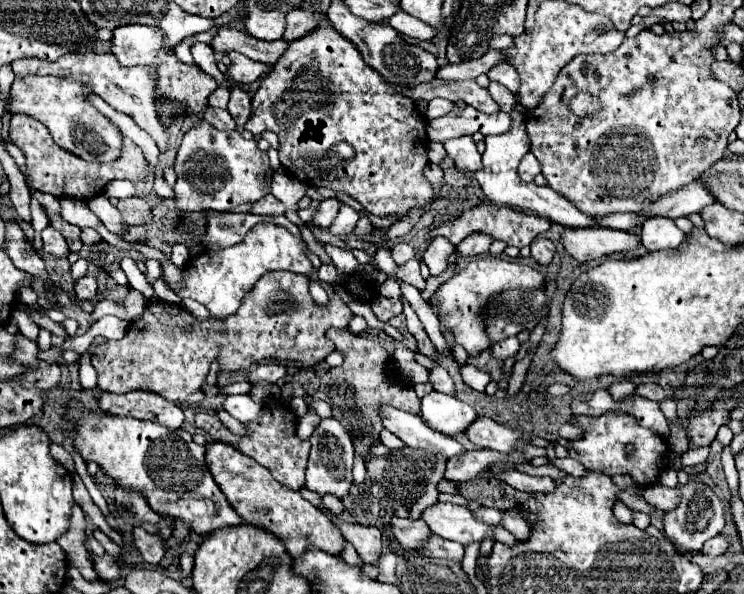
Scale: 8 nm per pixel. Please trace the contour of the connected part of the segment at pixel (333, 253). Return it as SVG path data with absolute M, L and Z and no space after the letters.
M325 244L327 248L327 254L331 256L333 264L337 266L337 270L341 274L353 274L359 266L357 258L351 254L351 250L343 250L343 248L337 248L337 246L331 246L331 244Z

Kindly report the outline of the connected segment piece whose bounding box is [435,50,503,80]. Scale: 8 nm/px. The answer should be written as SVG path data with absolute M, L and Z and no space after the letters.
M491 50L477 60L461 60L457 64L447 62L439 68L435 76L443 80L471 80L477 78L479 74L487 74L499 62L503 62L503 54L499 50Z

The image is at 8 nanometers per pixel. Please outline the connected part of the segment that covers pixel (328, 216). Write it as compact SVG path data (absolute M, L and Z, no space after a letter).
M329 198L329 200L323 200L313 216L313 224L315 226L321 226L321 228L329 228L331 222L335 220L337 212L339 212L339 206L341 202L337 198Z

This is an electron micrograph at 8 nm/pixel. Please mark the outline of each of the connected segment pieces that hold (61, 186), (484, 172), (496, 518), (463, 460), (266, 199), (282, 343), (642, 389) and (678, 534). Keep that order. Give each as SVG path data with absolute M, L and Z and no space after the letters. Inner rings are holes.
M11 116L11 142L19 146L27 158L27 172L29 172L29 186L53 194L57 198L75 198L75 200L91 200L103 194L107 182L125 178L131 182L139 182L147 174L147 162L143 158L141 148L125 138L123 156L115 162L99 164L99 162L85 162L79 156L71 156L71 152L63 152L47 134L47 128L39 124L35 118L29 116Z
M511 110L511 128L505 134L497 134L497 136L485 136L485 152L483 152L483 168L475 172L475 178L481 186L481 190L485 192L485 196L495 202L495 204L505 204L505 206L515 206L521 210L531 210L539 216L545 216L561 226L567 228L587 228L587 226L595 226L595 222L599 218L587 216L583 212L579 212L567 198L559 196L555 190L551 190L549 186L537 186L533 182L523 182L517 176L517 166L521 162L521 158L531 152L531 142L529 142L529 134L525 128L525 114L523 112L515 112Z
M469 502L469 510L475 512L473 516L479 518L481 522L487 522L487 524L501 524L501 518L503 518L503 512L501 510L495 510L495 508L485 508L485 506L477 506L475 502Z
M495 450L465 452L465 454L459 454L447 460L443 478L451 482L467 482L467 480L473 480L481 470L489 468L489 464L495 464L495 462L505 464L507 460L509 460L507 454L499 454Z
M269 194L269 196L263 196L263 200L255 202L249 212L251 214L261 214L261 216L267 216L267 214L277 216L277 214L285 214L285 206L273 194Z
M269 272L255 284L253 292L243 298L241 308L223 322L213 318L199 320L185 308L161 300L147 302L143 316L131 322L125 338L99 344L93 350L91 362L99 374L99 388L103 392L125 394L131 390L151 390L175 404L199 404L205 398L201 384L205 382L213 360L219 362L223 372L245 370L267 358L299 362L301 368L313 368L335 350L335 344L327 340L325 332L329 328L347 328L351 318L349 306L335 292L329 296L329 306L317 306L309 294L307 276ZM277 290L287 290L287 300L295 302L295 308L283 314L267 314L267 306L273 304Z
M641 384L641 386L637 388L637 392L639 392L643 398L649 398L649 400L653 400L653 402L661 402L661 400L665 398L665 392L663 392L663 388L661 388L659 384Z
M691 480L685 486L677 486L677 490L681 492L681 504L675 510L663 514L665 534L675 544L679 554L699 552L709 538L717 536L723 530L723 526L725 526L725 504L715 496L715 492L709 486L695 482L695 480Z

